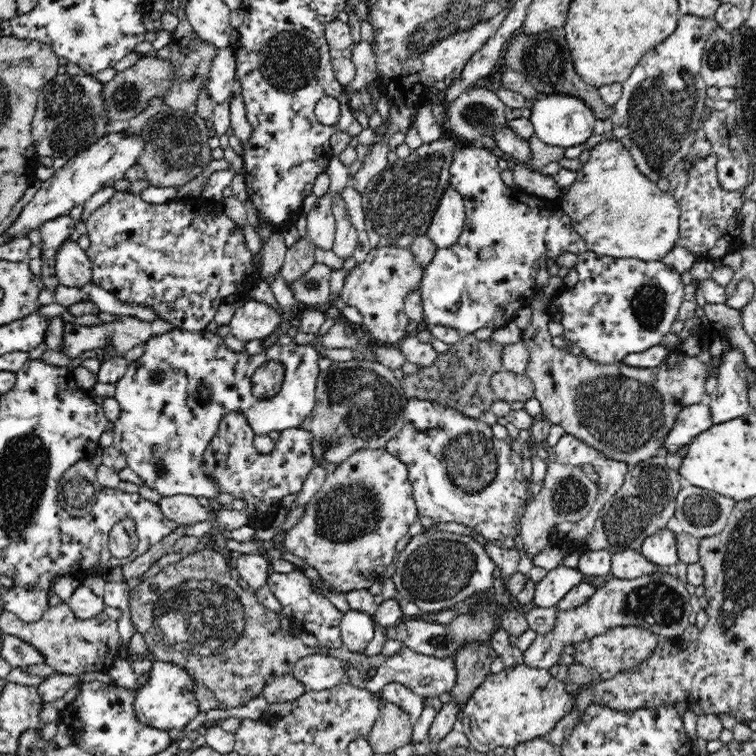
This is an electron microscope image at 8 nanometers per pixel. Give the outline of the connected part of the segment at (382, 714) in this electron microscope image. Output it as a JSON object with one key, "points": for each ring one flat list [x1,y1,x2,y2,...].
{"points":[[383,702,366,741,370,743,373,754,390,754,413,740,412,728,413,724,406,712,396,704]]}

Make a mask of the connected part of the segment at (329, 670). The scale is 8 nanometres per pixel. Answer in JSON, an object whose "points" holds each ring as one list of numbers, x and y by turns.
{"points":[[316,653,297,660,290,674,308,692,329,690,345,676,344,661]]}

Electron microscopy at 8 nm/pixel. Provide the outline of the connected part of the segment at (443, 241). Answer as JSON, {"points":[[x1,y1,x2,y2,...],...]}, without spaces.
{"points":[[448,184,441,197,436,212,432,214,427,235,431,237,437,248,450,248,456,244,466,220,464,197]]}

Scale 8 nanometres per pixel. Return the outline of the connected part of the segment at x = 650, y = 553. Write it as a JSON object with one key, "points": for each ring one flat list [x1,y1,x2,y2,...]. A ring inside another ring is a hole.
{"points":[[668,528,661,529,653,536,648,536,642,542,639,551,644,559,656,566,665,565,672,568,680,561,677,554,675,534]]}

